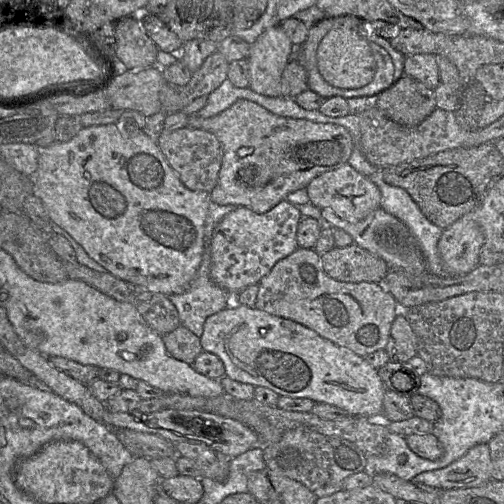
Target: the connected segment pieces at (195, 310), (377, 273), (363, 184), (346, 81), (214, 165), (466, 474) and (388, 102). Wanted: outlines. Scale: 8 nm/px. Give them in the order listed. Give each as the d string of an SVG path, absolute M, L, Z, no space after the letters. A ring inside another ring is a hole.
M213 203L210 205L209 212L204 226L204 251L201 264L198 268L197 274L193 279L190 287L182 294L173 294L168 296L172 304L178 311L180 325L189 329L192 333L200 338L204 331L204 323L206 319L221 311L222 309L232 305L236 302L236 297L227 290L215 283L210 276L211 269L211 238L213 231L220 220L229 212L234 210L236 206L233 205L219 205Z
M352 243L320 255L325 273L341 282L382 283L389 268L384 260Z
M348 162L339 168L319 174L306 186L309 203L319 209L332 209L340 218L356 223L366 218L372 211L381 207L381 194L378 187L352 168Z
M361 24L354 28L333 28L328 31L317 49L317 65L323 79L331 86L357 89L369 84L375 74L375 59Z
M190 127L174 131L162 130L156 137L156 142L169 165L188 189L209 193L213 190L222 163L222 146L213 133Z
M480 443L448 466L420 473L411 481L441 490L471 488L488 482L491 472L489 445Z
M403 75L392 88L378 95L376 107L400 125L416 126L436 108L435 92L421 82Z

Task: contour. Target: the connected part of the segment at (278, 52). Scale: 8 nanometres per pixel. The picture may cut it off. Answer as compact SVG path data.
M281 26L264 31L250 44L247 56L249 88L264 96L282 96L282 73L295 53L296 47Z

